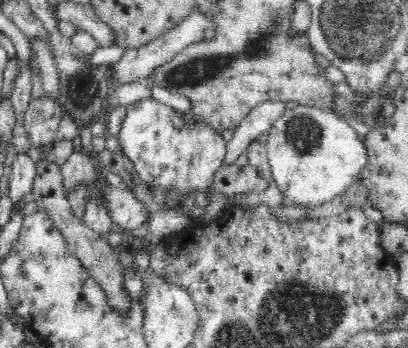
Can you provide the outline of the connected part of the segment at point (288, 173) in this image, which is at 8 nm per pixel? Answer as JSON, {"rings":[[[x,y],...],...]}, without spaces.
{"rings":[[[289,104],[283,114],[274,121],[268,130],[265,142],[266,156],[277,188],[287,196],[292,204],[318,206],[330,199],[338,198],[360,178],[360,172],[367,166],[368,150],[366,143],[359,140],[359,134],[350,126],[347,118],[338,116],[331,108]]]}

